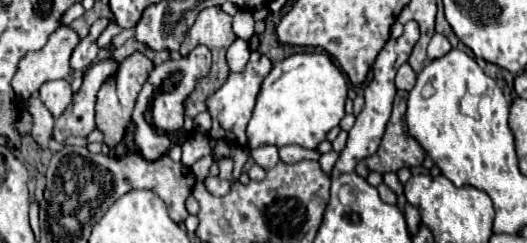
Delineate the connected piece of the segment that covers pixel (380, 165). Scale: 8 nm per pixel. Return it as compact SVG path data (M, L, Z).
M398 90L394 98L394 110L392 118L386 126L382 144L376 154L368 156L366 160L360 160L356 166L356 172L360 176L368 176L370 172L398 172L400 168L412 168L420 166L426 158L424 148L418 142L412 142L404 128L404 114L406 114L406 102L408 102L408 92Z

